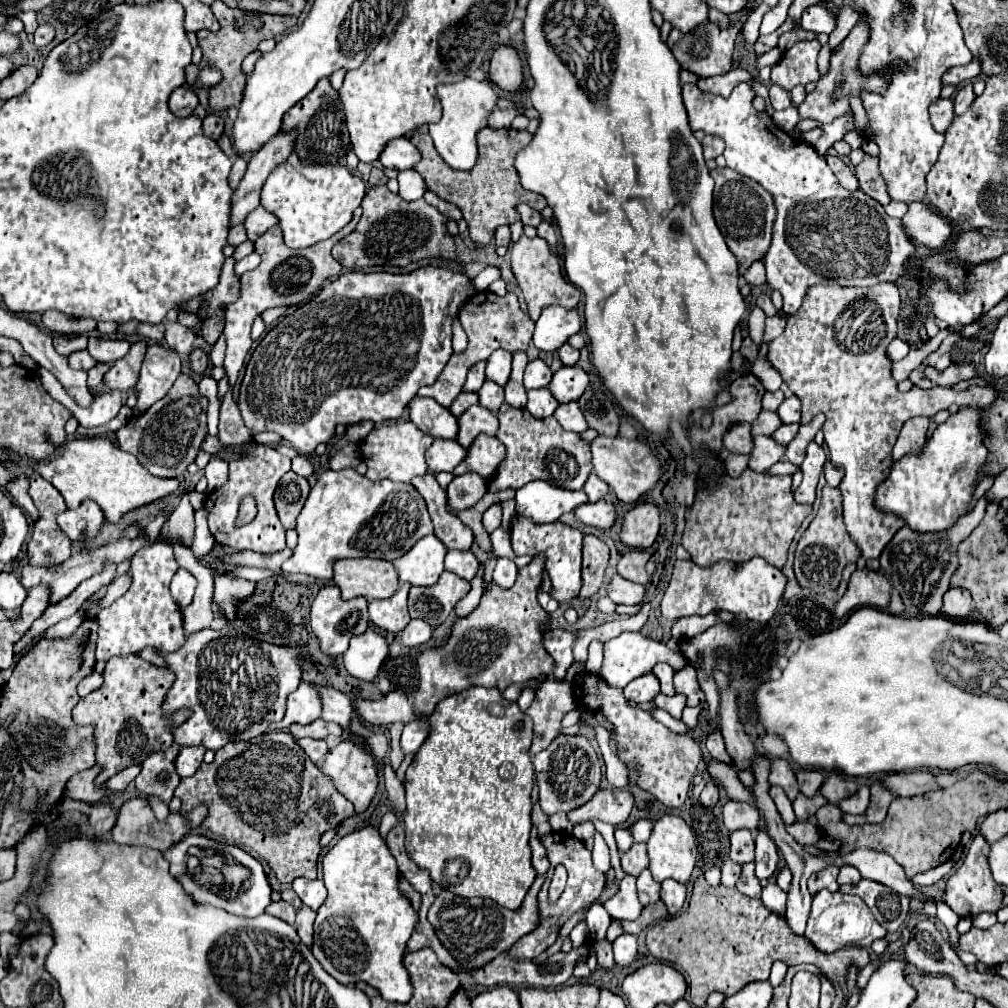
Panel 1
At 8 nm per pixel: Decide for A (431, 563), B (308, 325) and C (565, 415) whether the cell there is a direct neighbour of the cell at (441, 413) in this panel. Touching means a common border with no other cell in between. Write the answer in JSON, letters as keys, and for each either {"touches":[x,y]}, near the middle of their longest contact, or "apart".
{"A":"apart","B":{"touches":[411,400]},"C":"apart"}

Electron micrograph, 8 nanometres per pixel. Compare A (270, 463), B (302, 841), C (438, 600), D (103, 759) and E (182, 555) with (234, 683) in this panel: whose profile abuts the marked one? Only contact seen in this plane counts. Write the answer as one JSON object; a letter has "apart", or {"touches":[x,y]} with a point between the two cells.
{"A":"apart","B":{"touches":[241,739]},"C":"apart","D":{"touches":[167,691]},"E":{"touches":[198,632]}}

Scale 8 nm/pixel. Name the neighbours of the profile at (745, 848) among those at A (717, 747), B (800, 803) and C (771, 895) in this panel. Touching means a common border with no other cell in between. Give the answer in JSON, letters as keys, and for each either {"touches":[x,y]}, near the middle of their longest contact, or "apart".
{"A":"apart","B":"apart","C":"apart"}

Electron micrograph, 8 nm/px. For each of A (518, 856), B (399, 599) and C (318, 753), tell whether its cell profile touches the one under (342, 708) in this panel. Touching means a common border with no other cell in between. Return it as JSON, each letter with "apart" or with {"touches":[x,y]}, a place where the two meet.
{"A":{"touches":[354,708]},"B":"apart","C":"apart"}

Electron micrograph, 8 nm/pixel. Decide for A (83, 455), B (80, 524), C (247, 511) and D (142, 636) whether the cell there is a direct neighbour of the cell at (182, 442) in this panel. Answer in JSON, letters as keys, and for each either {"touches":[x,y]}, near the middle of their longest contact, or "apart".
{"A":{"touches":[141,463]},"B":"apart","C":"apart","D":"apart"}

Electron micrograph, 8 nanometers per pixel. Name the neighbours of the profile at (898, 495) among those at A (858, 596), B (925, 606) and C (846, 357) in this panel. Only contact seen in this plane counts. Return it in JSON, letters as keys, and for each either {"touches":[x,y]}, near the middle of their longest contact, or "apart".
{"A":"apart","B":{"touches":[935,532]},"C":{"touches":[874,498]}}

